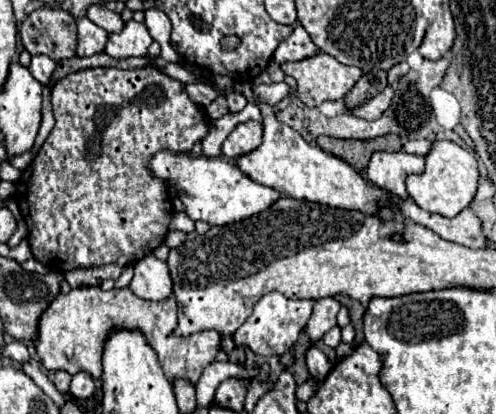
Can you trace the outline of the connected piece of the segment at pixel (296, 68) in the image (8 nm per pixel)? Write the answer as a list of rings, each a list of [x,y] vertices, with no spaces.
[[[317,54],[313,58],[305,58],[301,62],[285,62],[283,72],[297,80],[297,98],[309,108],[315,108],[315,106],[319,106],[321,102],[327,102],[327,100],[345,98],[345,94],[361,78],[359,68],[345,66],[339,60],[335,60],[333,56],[329,56],[329,54]]]

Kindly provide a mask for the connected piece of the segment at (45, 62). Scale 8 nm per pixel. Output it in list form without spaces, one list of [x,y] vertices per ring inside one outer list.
[[[33,56],[31,60],[31,66],[29,66],[29,72],[33,74],[33,78],[39,82],[39,84],[47,84],[55,72],[55,62],[49,58],[49,56]]]

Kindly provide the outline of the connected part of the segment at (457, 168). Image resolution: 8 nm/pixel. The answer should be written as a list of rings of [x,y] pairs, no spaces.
[[[435,142],[431,152],[425,156],[425,172],[419,176],[407,178],[407,192],[409,196],[423,208],[441,216],[457,216],[457,212],[465,210],[471,200],[475,198],[477,184],[479,184],[479,166],[471,152],[457,146],[455,142]]]

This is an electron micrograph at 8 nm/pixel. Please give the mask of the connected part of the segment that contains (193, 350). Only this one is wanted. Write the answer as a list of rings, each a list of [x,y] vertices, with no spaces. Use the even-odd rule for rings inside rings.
[[[97,286],[73,288],[69,294],[59,294],[45,314],[39,320],[39,332],[35,340],[37,354],[41,364],[51,370],[59,372],[65,370],[71,376],[77,372],[87,372],[93,380],[101,378],[101,360],[103,360],[103,346],[109,340],[111,332],[115,330],[139,330],[149,346],[157,352],[159,364],[169,382],[183,378],[191,384],[197,384],[205,366],[215,362],[219,352],[221,336],[215,330],[195,332],[193,336],[175,336],[177,328],[177,302],[173,298],[165,298],[159,302],[143,300],[135,296],[129,288],[121,290],[99,290]]]

